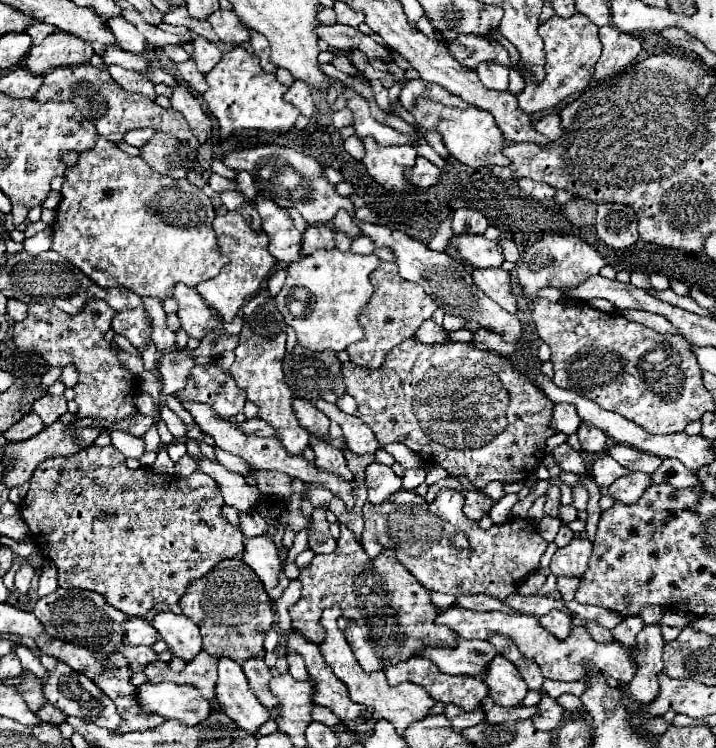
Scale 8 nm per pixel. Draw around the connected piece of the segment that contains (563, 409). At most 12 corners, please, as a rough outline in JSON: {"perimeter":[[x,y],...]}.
{"perimeter":[[555,405],[551,429],[571,435],[581,419],[573,405]]}

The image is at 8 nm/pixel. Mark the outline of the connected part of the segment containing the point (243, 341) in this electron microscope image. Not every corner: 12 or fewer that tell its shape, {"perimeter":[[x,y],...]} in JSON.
{"perimeter":[[263,289],[243,307],[229,373],[287,453],[309,431],[285,385],[285,321]]}

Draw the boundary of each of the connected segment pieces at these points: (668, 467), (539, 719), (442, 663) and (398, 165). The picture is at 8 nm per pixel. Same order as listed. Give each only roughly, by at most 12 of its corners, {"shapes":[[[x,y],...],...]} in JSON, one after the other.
{"shapes":[[[663,459],[651,473],[651,485],[695,487],[695,473],[677,459]],[[541,693],[531,721],[539,731],[561,727],[563,707]],[[489,641],[427,647],[443,673],[475,677],[497,651]],[[367,137],[363,163],[387,189],[409,191],[403,167],[415,163],[411,145],[383,147]]]}

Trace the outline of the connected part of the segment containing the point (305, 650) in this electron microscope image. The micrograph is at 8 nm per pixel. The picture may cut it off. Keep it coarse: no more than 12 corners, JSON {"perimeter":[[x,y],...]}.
{"perimeter":[[292,629],[285,653],[305,659],[315,703],[329,707],[349,729],[367,731],[375,717],[365,707],[323,661],[319,647]]}

